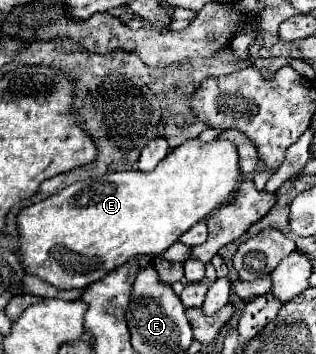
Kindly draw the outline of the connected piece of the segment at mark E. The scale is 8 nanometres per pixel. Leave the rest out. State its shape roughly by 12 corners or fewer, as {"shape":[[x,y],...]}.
{"shape":[[233,143],[77,181],[17,215],[25,273],[85,289],[233,197]]}

